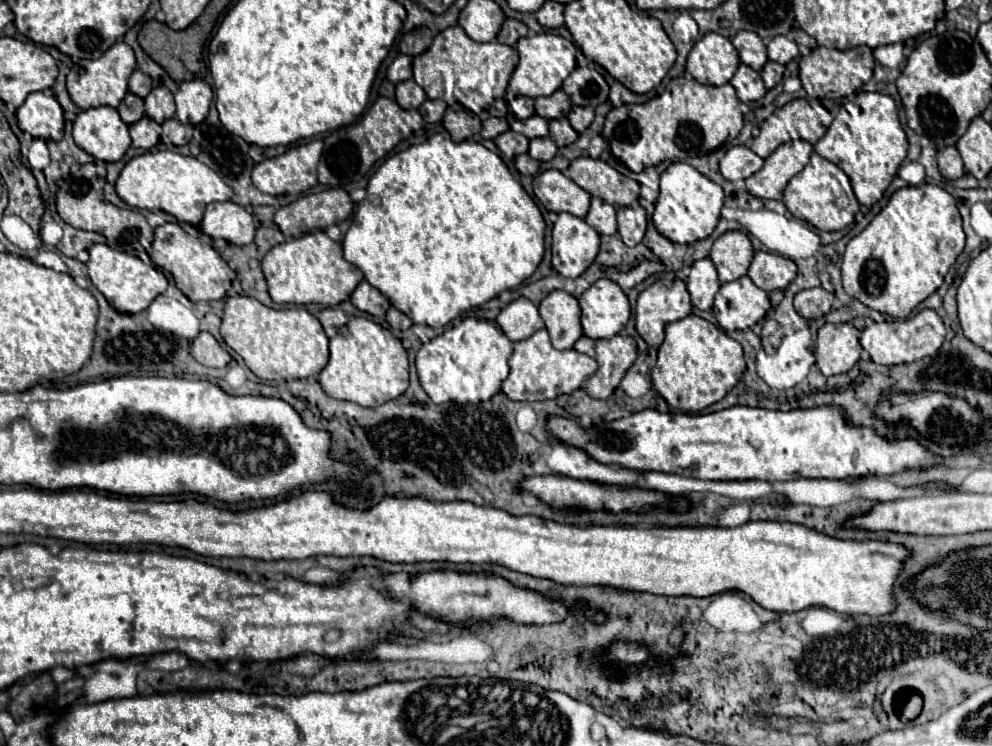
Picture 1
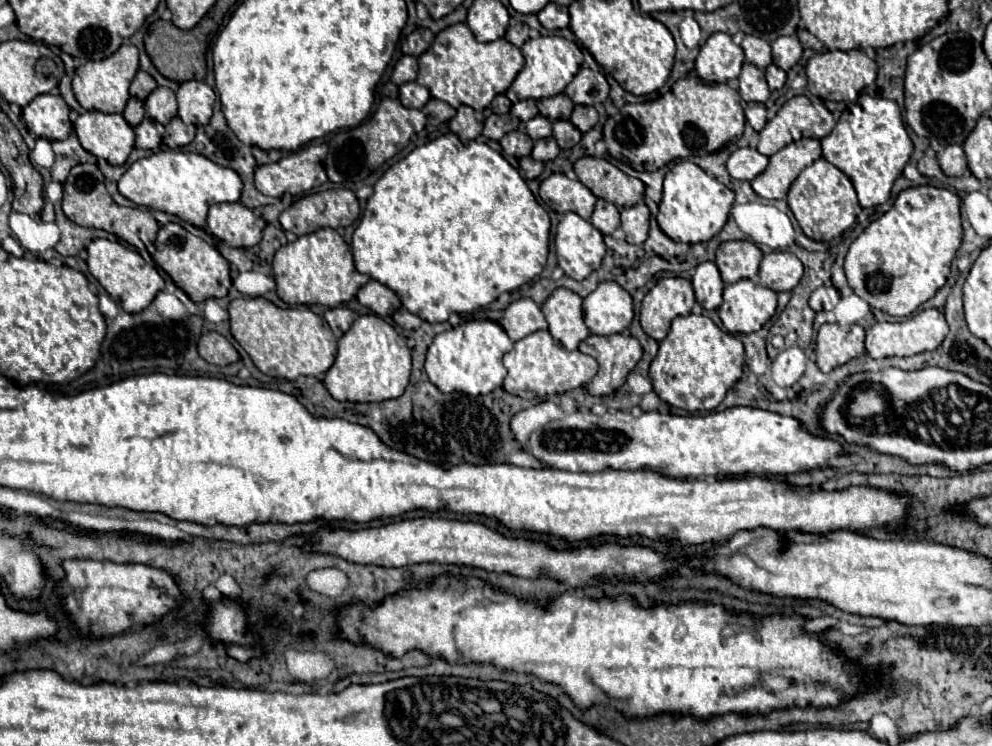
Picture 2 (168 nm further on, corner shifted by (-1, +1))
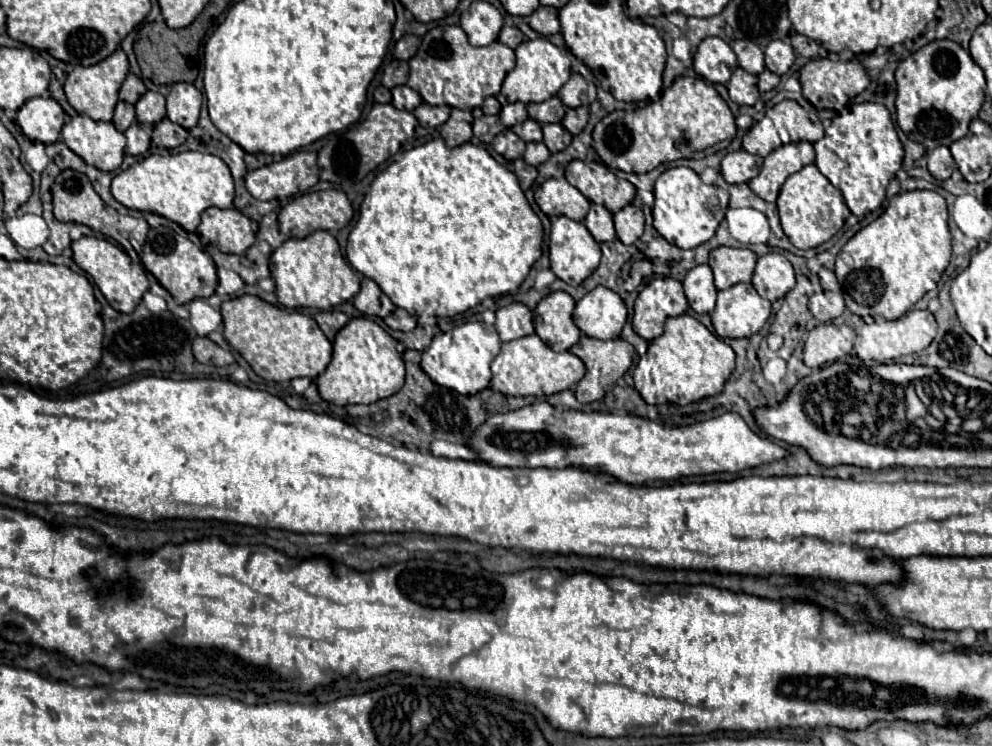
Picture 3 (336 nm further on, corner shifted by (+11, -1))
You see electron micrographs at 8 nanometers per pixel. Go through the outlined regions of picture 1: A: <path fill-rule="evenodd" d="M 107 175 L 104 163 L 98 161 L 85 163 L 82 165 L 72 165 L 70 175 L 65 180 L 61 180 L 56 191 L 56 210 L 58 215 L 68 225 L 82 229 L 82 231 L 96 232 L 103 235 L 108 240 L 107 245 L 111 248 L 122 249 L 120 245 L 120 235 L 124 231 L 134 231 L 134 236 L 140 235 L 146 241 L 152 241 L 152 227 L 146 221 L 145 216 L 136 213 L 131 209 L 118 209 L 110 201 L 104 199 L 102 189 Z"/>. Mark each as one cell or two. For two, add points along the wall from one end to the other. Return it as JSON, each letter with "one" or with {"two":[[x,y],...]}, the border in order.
{"A":"one"}

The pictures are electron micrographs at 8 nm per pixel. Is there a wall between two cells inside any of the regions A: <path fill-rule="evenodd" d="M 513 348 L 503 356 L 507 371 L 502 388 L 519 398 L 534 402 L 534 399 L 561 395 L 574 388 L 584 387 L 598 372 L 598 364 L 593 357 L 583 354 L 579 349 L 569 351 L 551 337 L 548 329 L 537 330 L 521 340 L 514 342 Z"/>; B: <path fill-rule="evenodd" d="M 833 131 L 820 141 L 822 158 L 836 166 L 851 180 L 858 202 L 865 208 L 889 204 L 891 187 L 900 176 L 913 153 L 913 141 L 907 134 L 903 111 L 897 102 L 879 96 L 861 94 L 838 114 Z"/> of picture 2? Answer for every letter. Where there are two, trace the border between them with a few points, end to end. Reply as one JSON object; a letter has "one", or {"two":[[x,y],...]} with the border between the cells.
{"A":"one","B":"one"}

